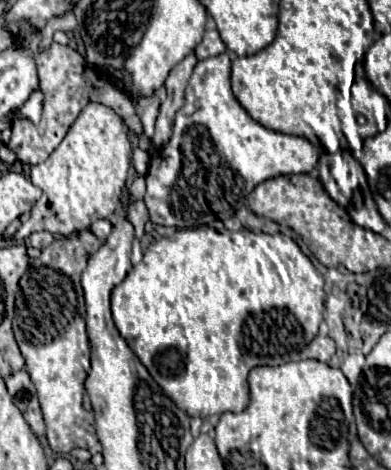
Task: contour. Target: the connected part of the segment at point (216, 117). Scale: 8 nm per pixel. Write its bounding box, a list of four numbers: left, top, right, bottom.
[145,53,319,227]

